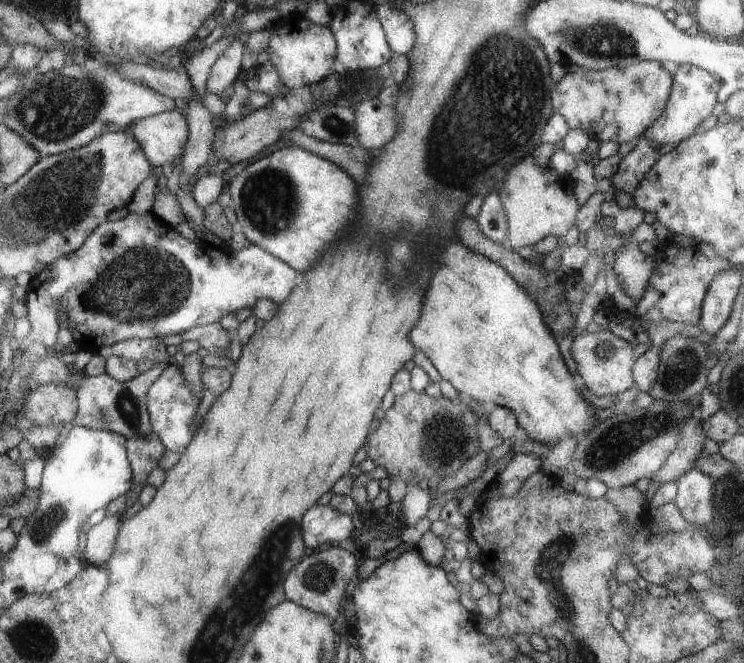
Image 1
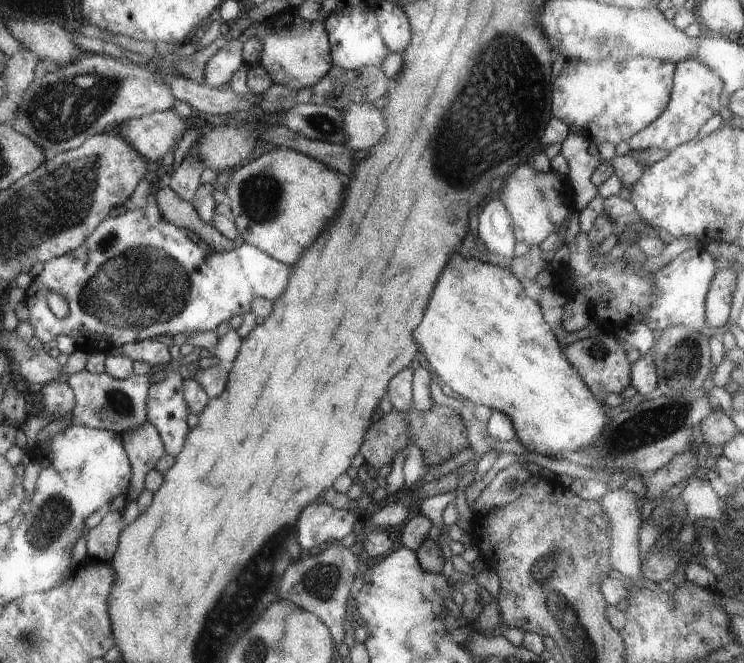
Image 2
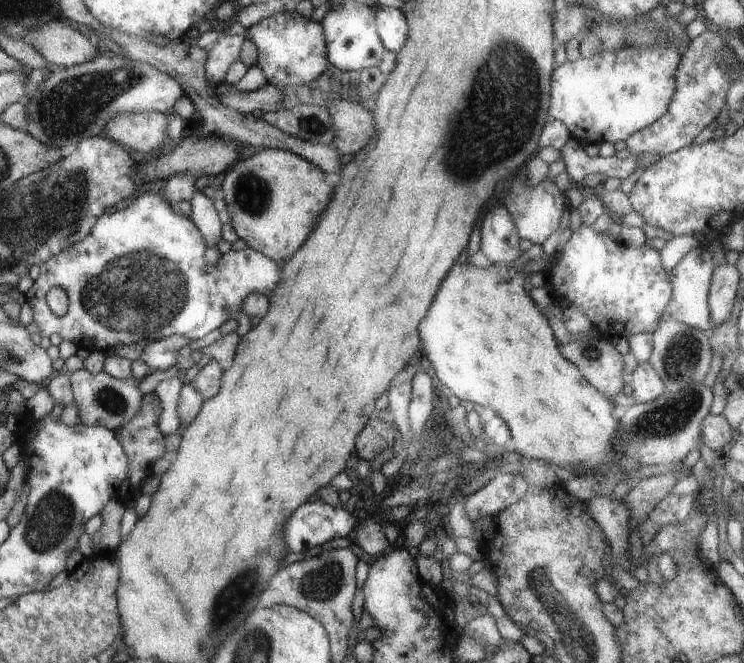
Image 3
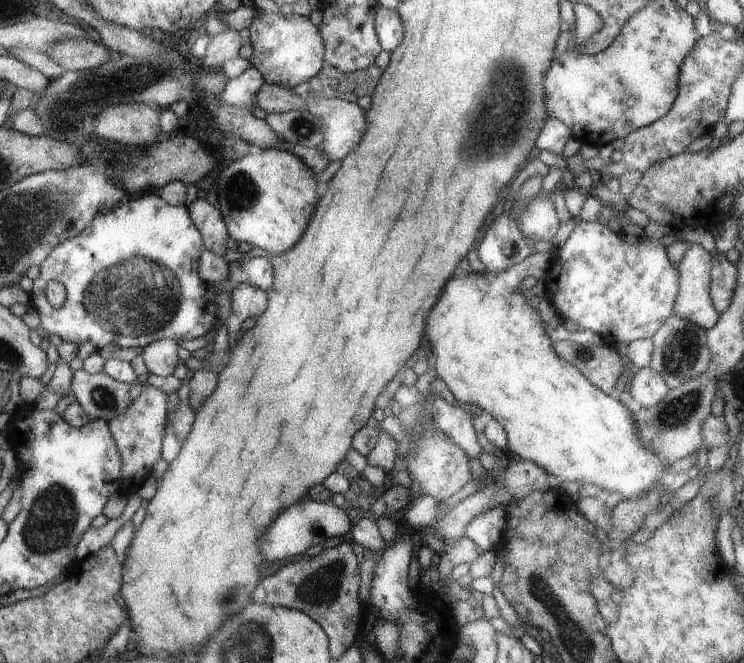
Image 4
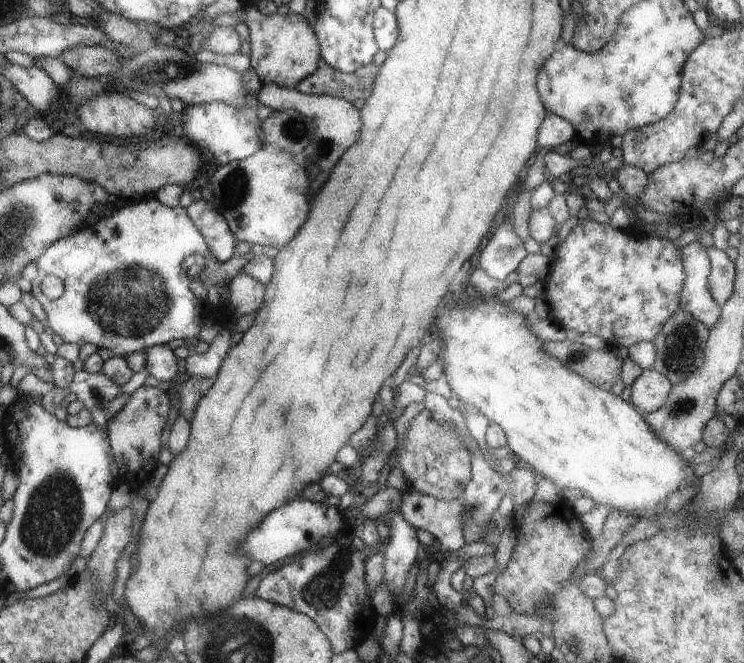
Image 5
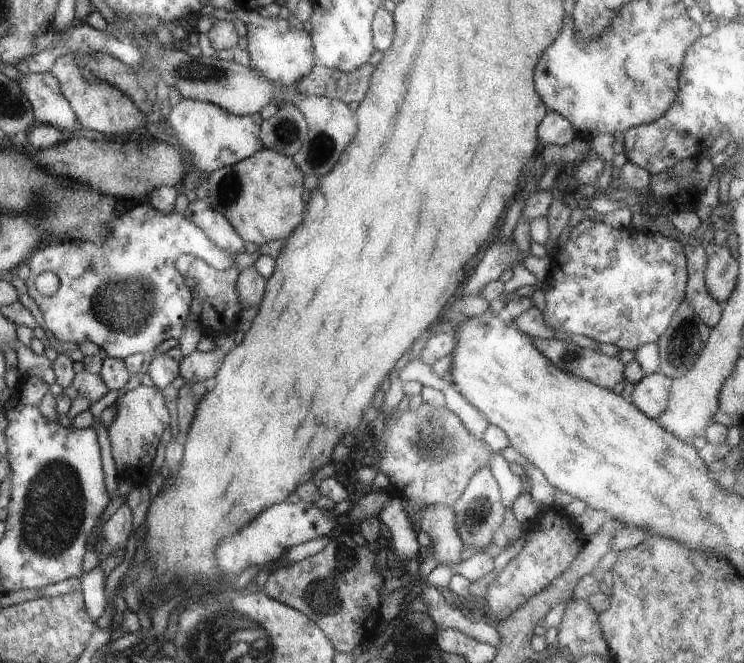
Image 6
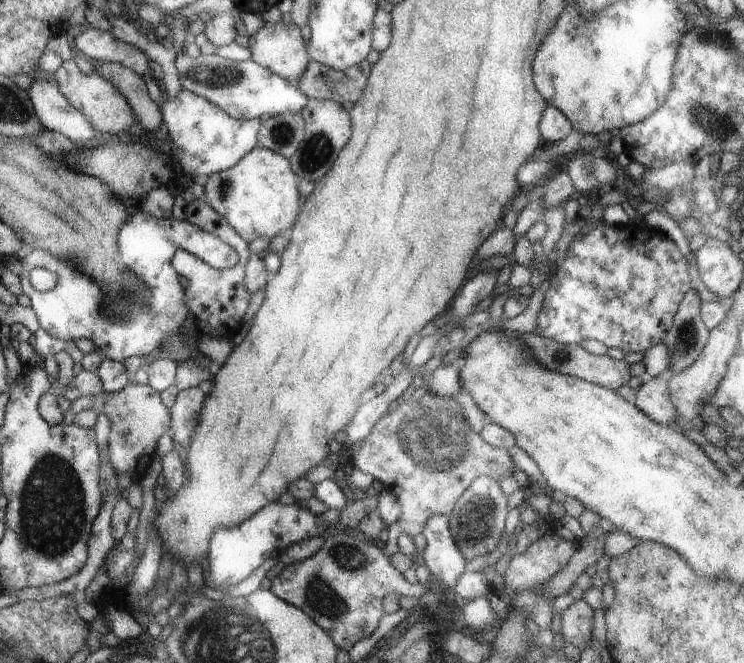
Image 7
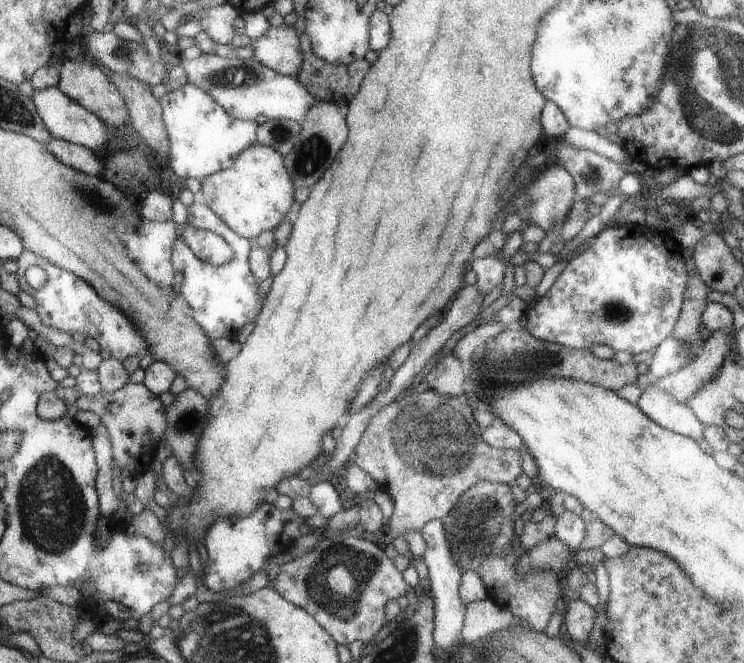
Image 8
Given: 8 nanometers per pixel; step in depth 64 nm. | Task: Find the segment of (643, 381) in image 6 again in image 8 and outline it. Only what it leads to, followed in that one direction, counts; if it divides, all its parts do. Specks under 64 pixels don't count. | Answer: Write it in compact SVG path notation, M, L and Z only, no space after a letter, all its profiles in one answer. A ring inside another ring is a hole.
M651 384L642 388L636 405L651 422L665 430L693 440L702 437L702 424L693 416L689 407L675 402L673 397L661 388L653 388Z

